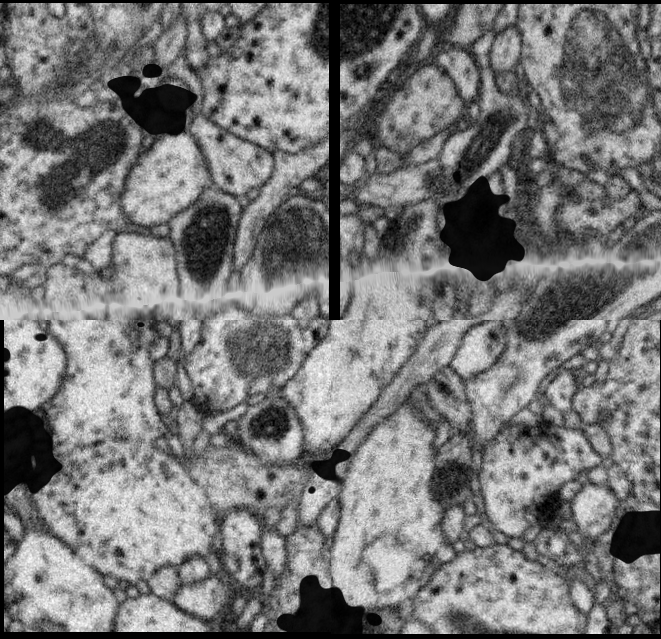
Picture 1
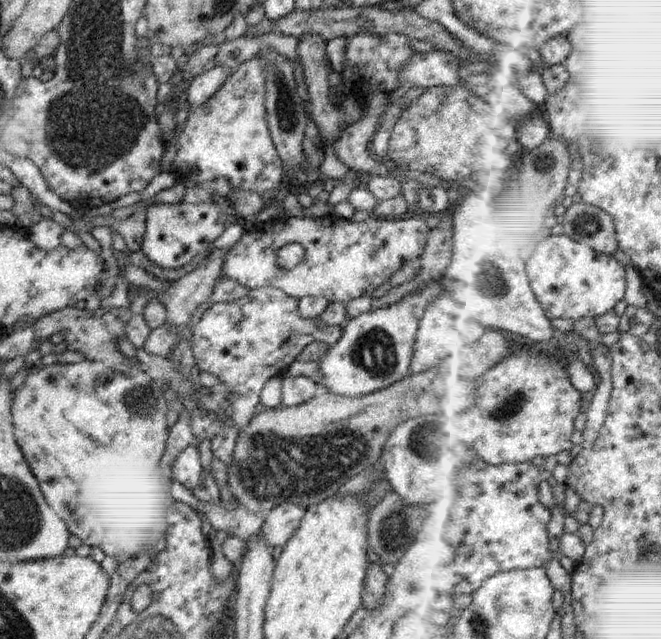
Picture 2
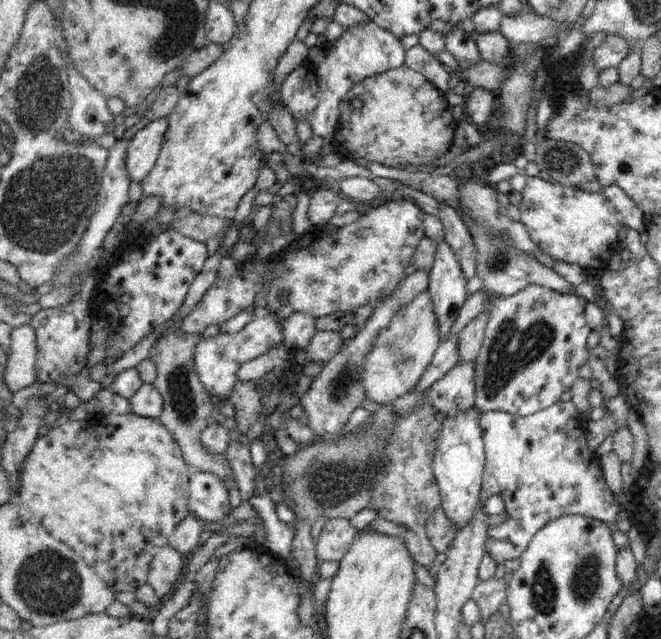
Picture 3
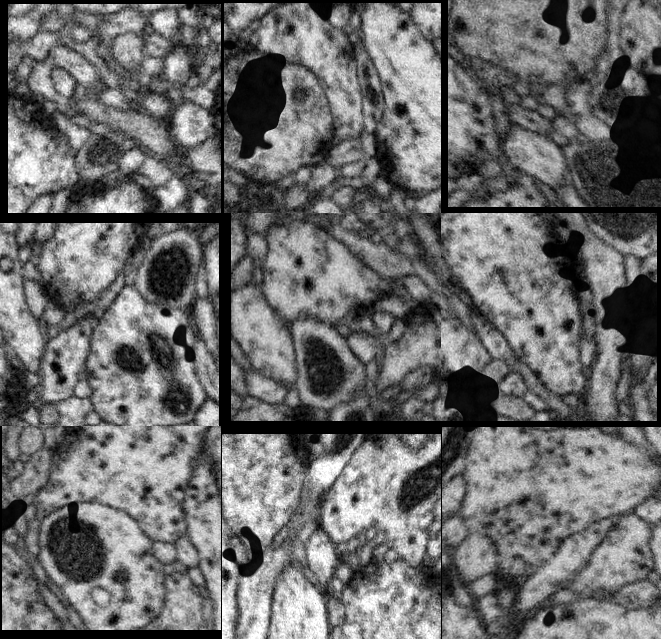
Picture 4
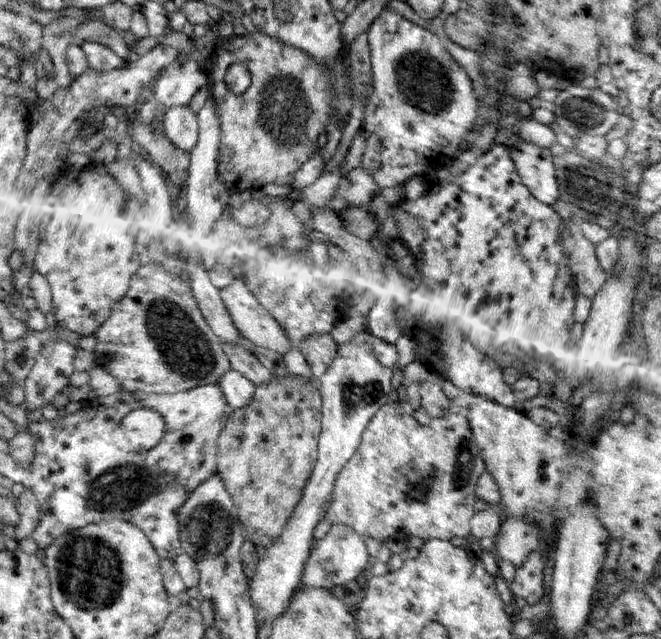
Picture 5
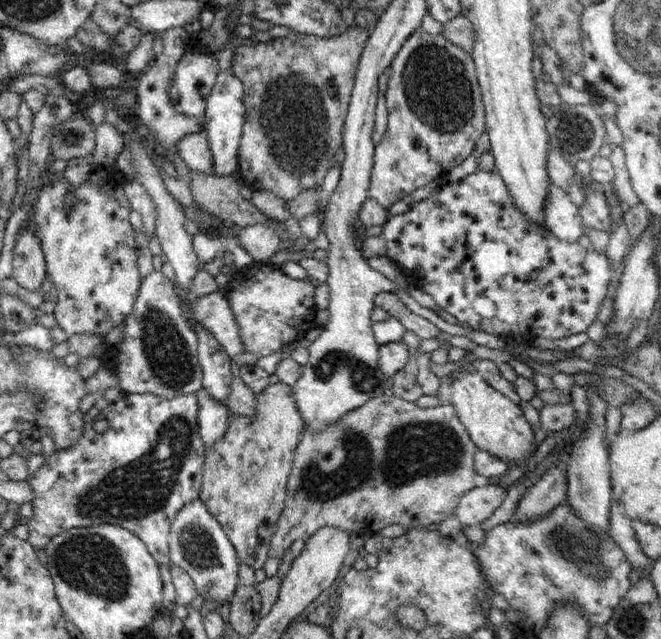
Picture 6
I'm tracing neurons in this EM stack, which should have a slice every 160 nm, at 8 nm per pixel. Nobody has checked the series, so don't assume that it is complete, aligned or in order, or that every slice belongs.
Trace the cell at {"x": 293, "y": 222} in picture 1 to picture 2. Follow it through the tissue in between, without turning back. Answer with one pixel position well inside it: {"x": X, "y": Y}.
{"x": 344, "y": 259}

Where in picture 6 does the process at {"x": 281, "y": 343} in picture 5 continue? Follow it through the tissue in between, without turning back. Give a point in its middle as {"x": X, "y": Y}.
{"x": 213, "y": 311}

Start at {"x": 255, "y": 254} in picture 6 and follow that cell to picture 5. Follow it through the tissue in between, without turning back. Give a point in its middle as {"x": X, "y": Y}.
{"x": 240, "y": 207}

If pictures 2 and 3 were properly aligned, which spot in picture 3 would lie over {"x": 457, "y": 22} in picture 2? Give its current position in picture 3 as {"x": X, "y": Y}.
{"x": 378, "y": 16}

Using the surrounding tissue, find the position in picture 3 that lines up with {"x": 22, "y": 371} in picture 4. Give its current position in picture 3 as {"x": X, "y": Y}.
{"x": 639, "y": 346}

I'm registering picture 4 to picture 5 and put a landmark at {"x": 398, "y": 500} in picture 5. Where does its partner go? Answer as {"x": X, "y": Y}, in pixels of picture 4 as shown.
{"x": 371, "y": 513}

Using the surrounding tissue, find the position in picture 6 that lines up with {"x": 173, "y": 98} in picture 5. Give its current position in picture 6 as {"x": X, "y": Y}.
{"x": 175, "y": 106}

